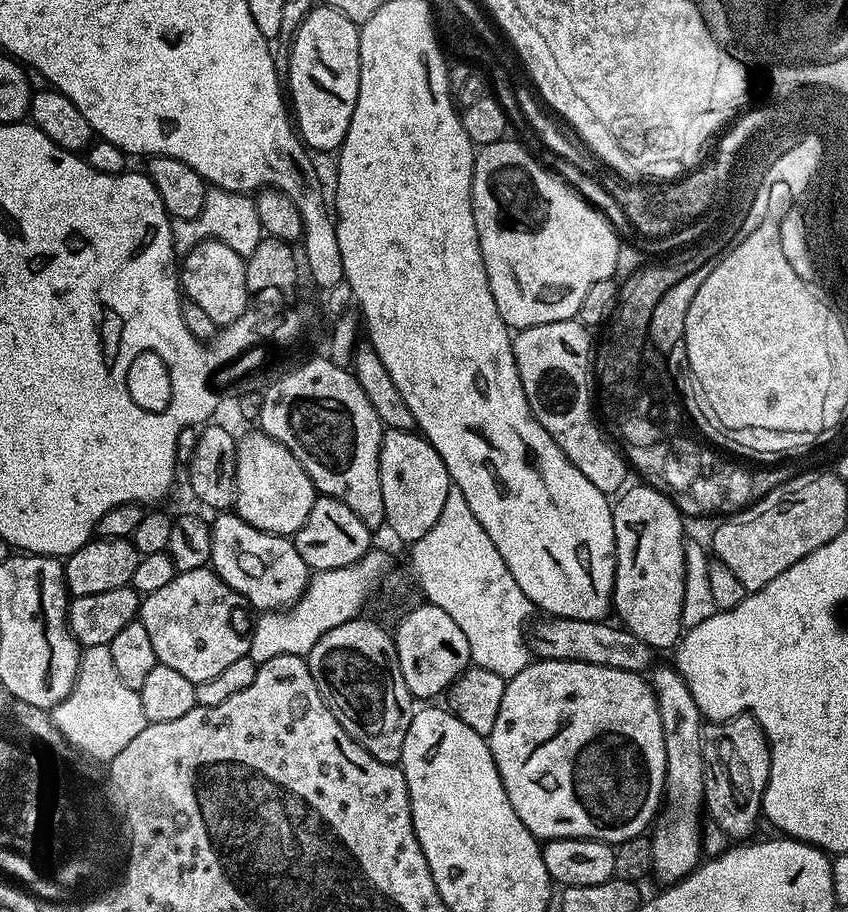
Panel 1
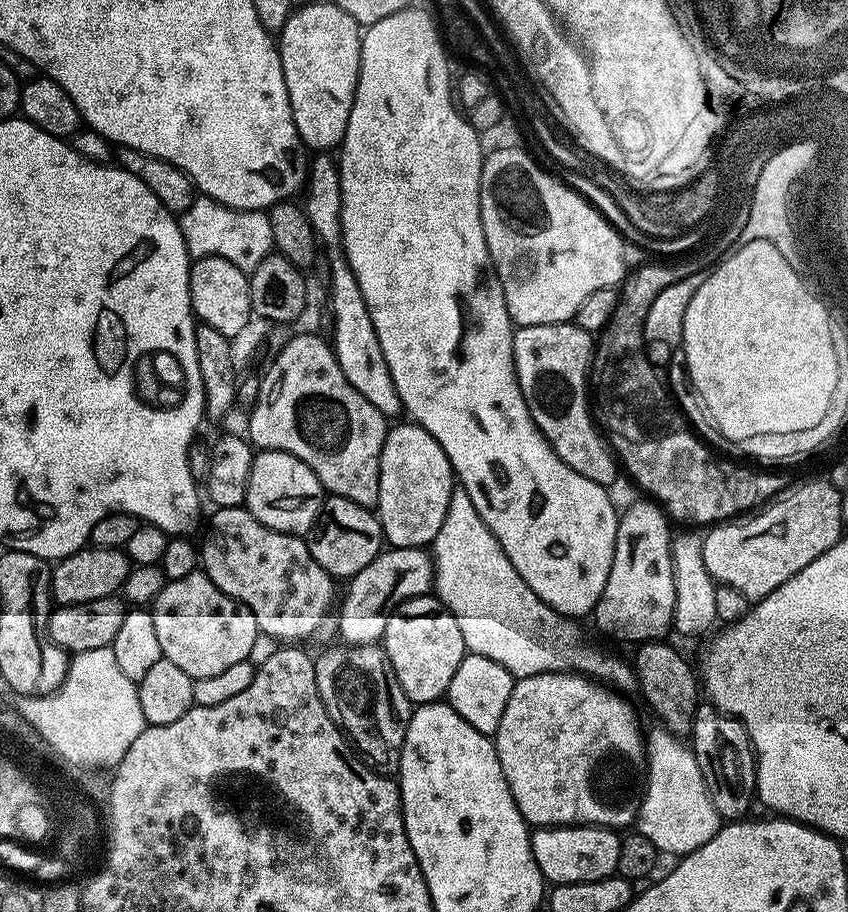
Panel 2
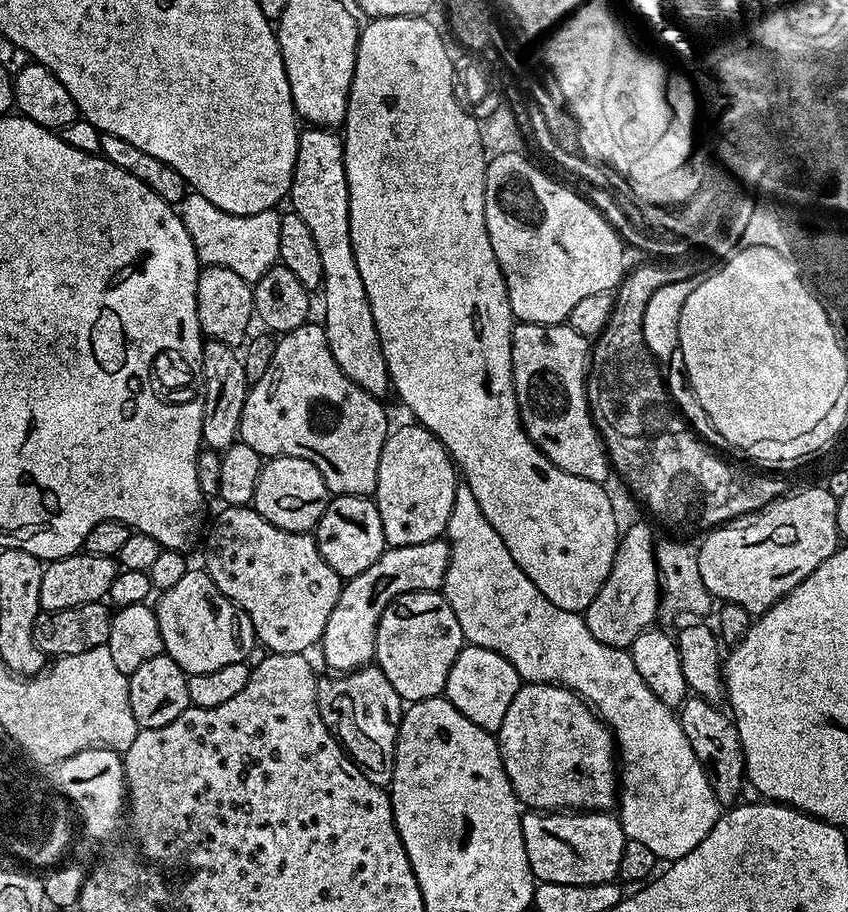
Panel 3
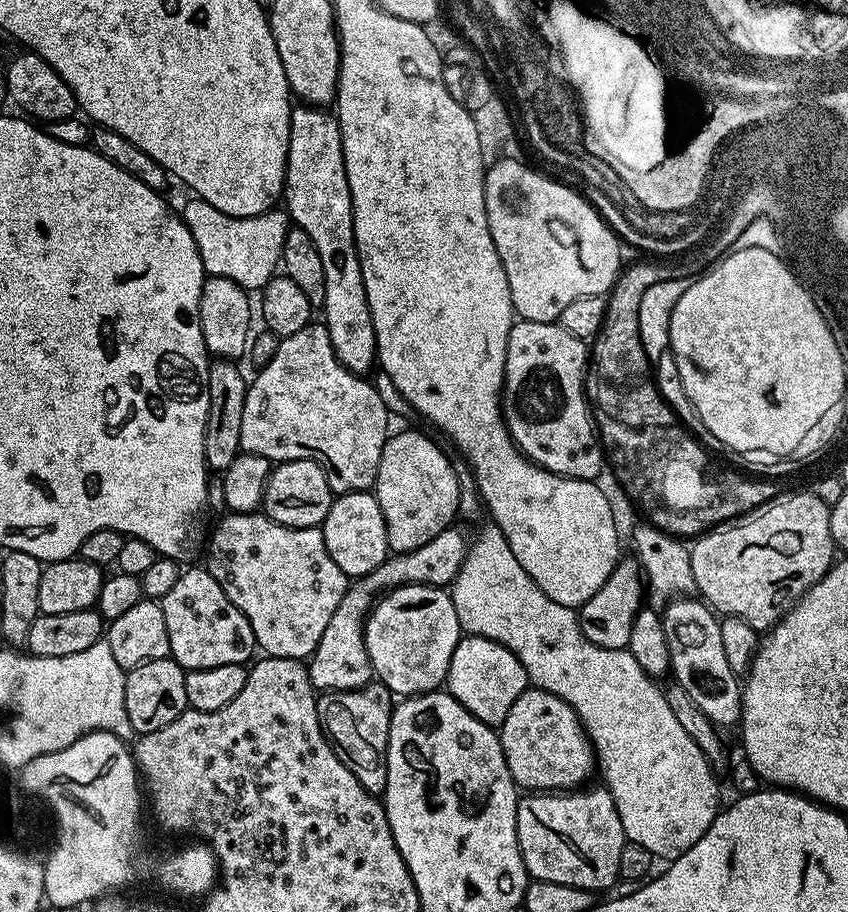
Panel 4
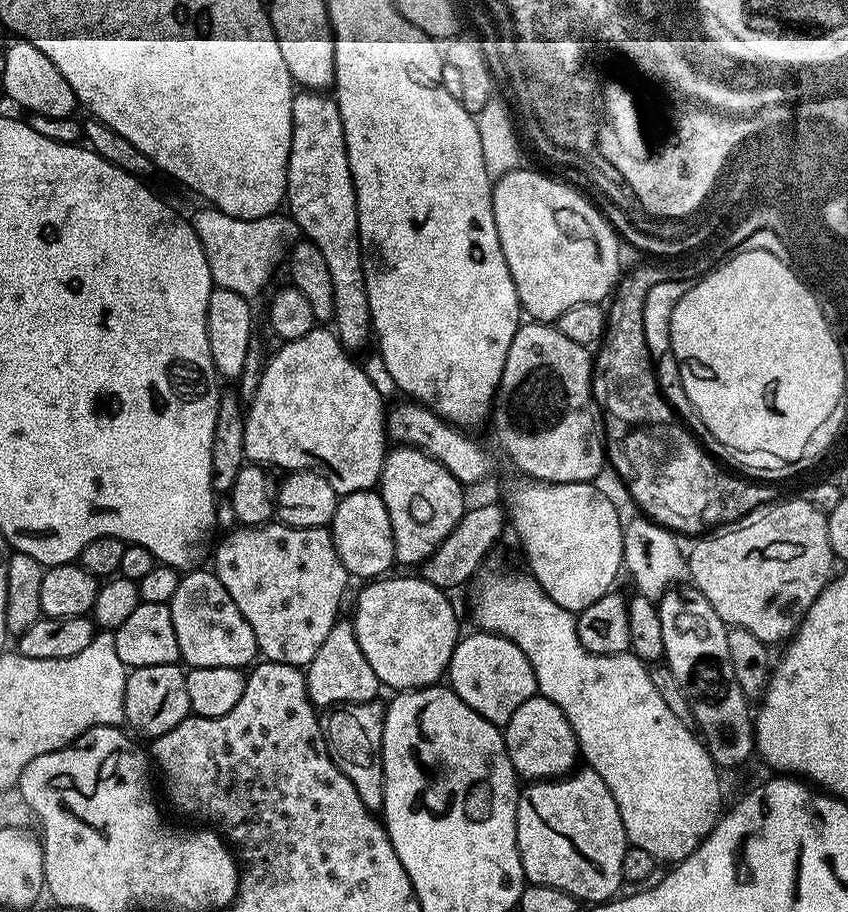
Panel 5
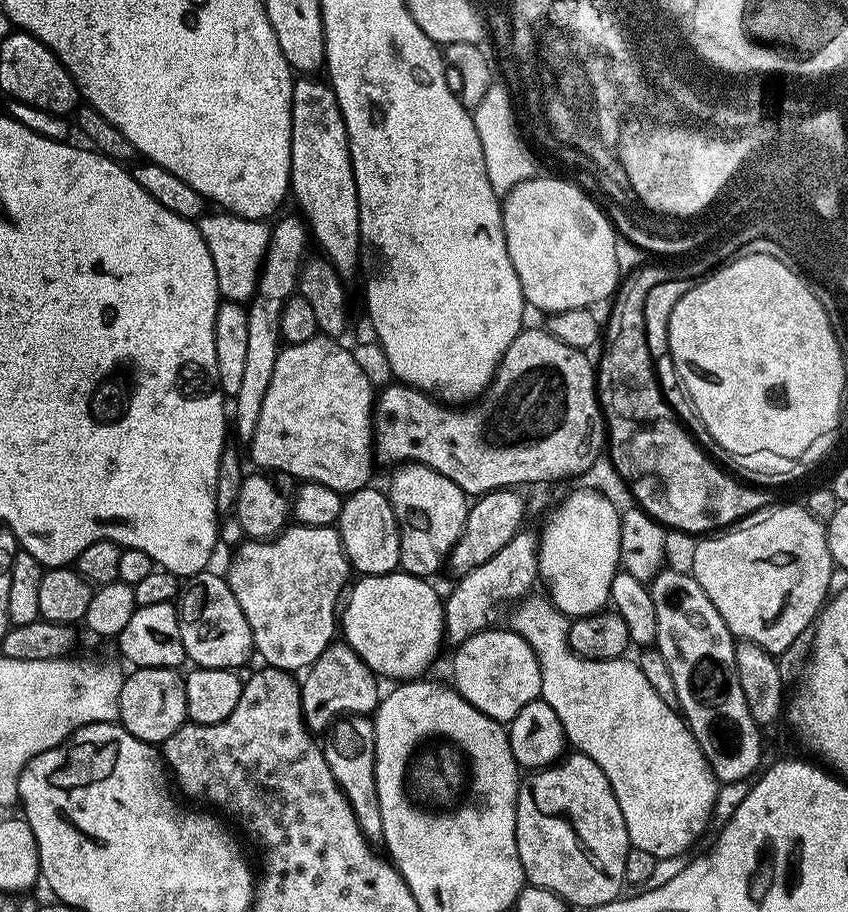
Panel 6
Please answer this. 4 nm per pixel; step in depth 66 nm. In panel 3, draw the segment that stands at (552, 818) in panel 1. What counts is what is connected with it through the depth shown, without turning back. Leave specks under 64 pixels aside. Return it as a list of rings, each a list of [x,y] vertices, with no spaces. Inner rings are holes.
[[[530,684],[521,686],[513,701],[510,702],[506,716],[498,731],[498,743],[500,746],[500,757],[504,763],[506,774],[510,778],[512,788],[516,791],[516,798],[521,805],[532,810],[587,810],[590,812],[606,812],[615,809],[618,804],[618,749],[612,738],[612,729],[568,688],[561,688],[559,684]]]

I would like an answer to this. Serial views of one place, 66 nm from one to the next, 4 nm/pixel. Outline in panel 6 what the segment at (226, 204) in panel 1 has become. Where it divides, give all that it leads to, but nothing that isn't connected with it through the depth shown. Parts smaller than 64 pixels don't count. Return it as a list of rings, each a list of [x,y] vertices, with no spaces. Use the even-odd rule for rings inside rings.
[[[223,210],[214,211],[201,216],[198,227],[210,250],[210,258],[214,258],[218,290],[225,301],[247,305],[260,277],[260,268],[272,240],[272,229],[262,220],[248,220],[245,216],[234,216]]]

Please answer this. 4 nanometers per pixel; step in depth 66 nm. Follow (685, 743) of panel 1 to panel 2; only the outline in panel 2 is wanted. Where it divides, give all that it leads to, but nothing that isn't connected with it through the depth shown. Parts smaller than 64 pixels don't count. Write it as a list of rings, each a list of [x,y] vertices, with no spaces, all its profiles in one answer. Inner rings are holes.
[[[649,640],[641,643],[636,652],[634,663],[634,680],[640,683],[640,692],[646,703],[652,707],[659,723],[677,738],[688,738],[692,734],[692,716],[696,713],[698,699],[698,676],[688,665],[688,660],[675,648],[664,640]]]

